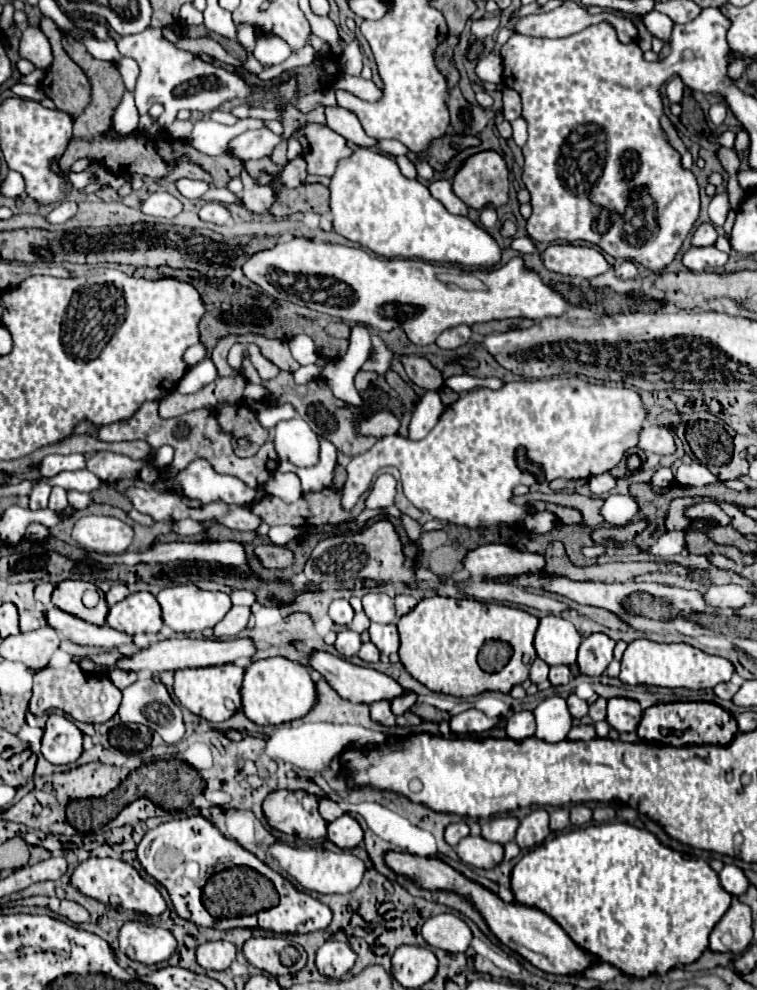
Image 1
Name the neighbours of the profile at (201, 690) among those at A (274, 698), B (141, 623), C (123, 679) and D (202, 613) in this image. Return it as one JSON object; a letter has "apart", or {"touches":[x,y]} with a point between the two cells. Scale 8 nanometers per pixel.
{"A":{"touches":[241,687]},"B":"apart","C":"apart","D":"apart"}

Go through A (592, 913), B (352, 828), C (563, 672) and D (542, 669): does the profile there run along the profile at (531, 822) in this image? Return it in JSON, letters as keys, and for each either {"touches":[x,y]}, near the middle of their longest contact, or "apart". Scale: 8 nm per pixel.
{"A":{"touches":[539,843]},"B":"apart","C":"apart","D":"apart"}

